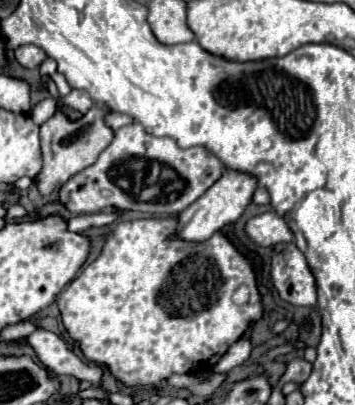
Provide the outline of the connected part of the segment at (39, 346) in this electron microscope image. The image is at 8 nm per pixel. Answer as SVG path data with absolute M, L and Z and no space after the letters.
M37 329L29 335L29 345L35 349L39 361L57 375L75 375L77 379L101 385L103 369L93 363L84 363L55 333Z

